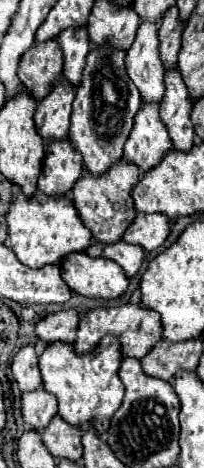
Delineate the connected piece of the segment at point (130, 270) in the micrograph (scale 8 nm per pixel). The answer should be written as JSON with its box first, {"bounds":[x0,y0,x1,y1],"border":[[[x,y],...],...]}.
{"bounds":[86,239,144,277],"border":[[[122,239],[114,245],[94,243],[90,249],[86,249],[86,253],[92,255],[92,257],[106,257],[106,259],[116,261],[126,271],[128,277],[138,273],[140,265],[142,265],[142,259],[144,259],[144,249],[140,245],[130,245]]]}

